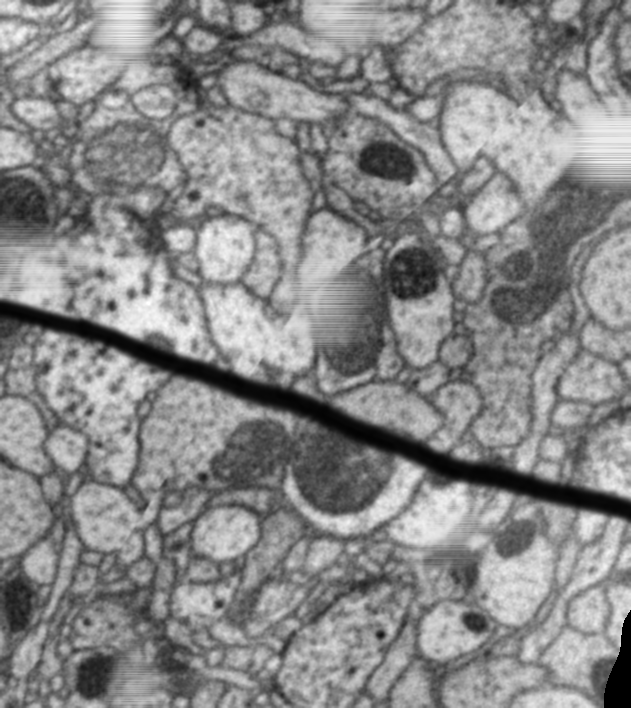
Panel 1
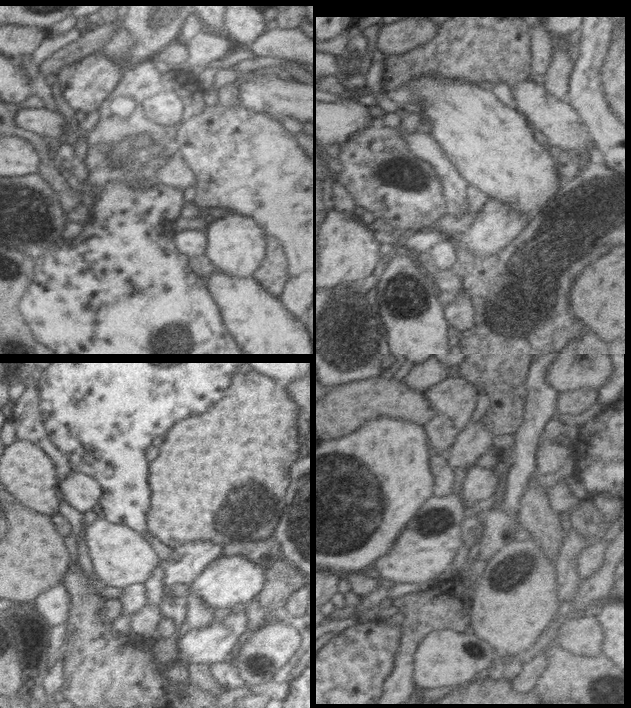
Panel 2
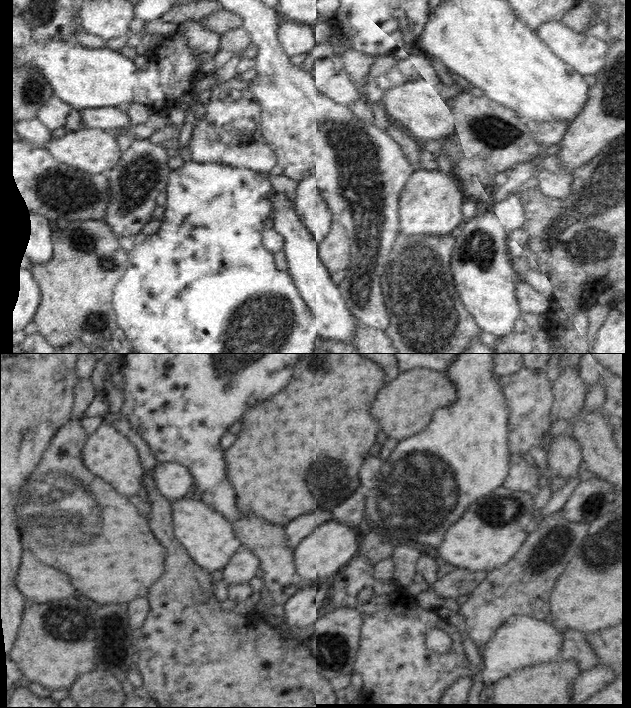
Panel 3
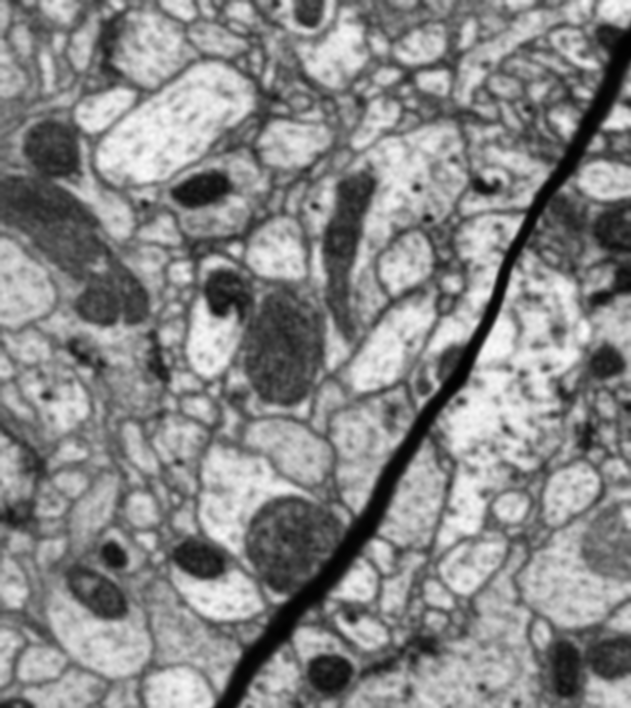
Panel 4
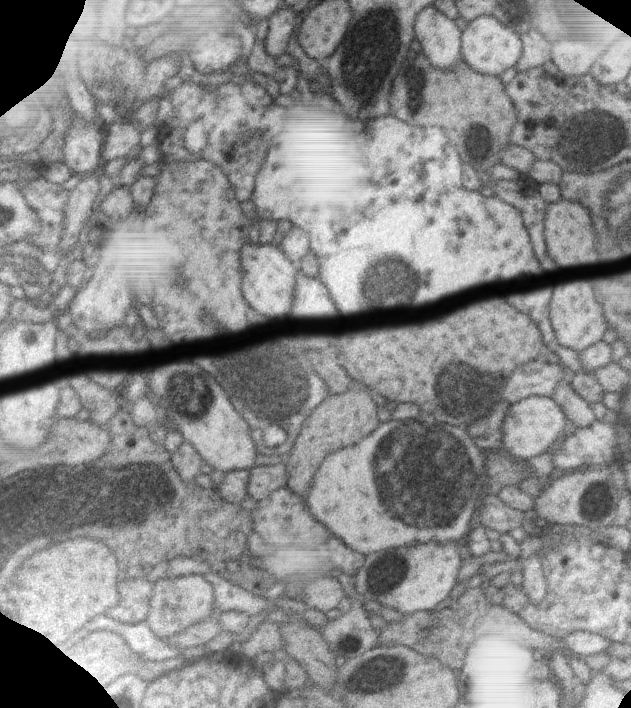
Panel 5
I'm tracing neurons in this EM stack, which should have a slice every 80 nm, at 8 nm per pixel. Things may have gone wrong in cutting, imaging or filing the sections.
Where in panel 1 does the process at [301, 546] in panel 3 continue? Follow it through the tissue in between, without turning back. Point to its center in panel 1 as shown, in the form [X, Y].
[228, 533]

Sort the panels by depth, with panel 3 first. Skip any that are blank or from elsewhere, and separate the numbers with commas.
3, 4, 5, 2, 1

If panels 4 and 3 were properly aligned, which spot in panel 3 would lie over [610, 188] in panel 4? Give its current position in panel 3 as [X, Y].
[93, 158]

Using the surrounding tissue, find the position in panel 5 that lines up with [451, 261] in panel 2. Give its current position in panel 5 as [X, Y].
[140, 422]

